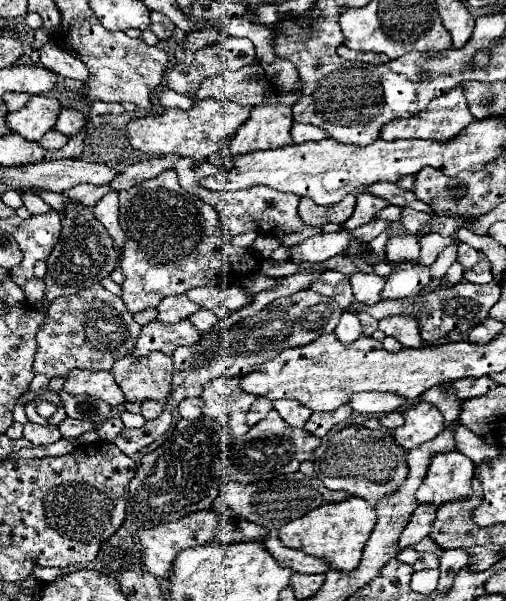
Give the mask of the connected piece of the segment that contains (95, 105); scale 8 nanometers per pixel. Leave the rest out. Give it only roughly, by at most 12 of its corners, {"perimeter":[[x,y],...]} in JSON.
{"perimeter":[[92,101],[90,117],[124,113],[120,103]]}

